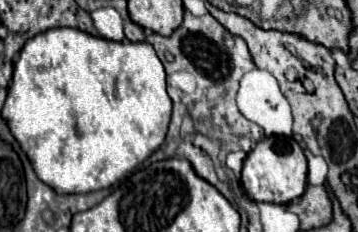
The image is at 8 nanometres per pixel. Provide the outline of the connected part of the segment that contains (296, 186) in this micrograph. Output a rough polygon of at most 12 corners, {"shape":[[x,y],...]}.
{"shape":[[293,137],[261,139],[241,185],[253,201],[291,203],[307,187]]}

